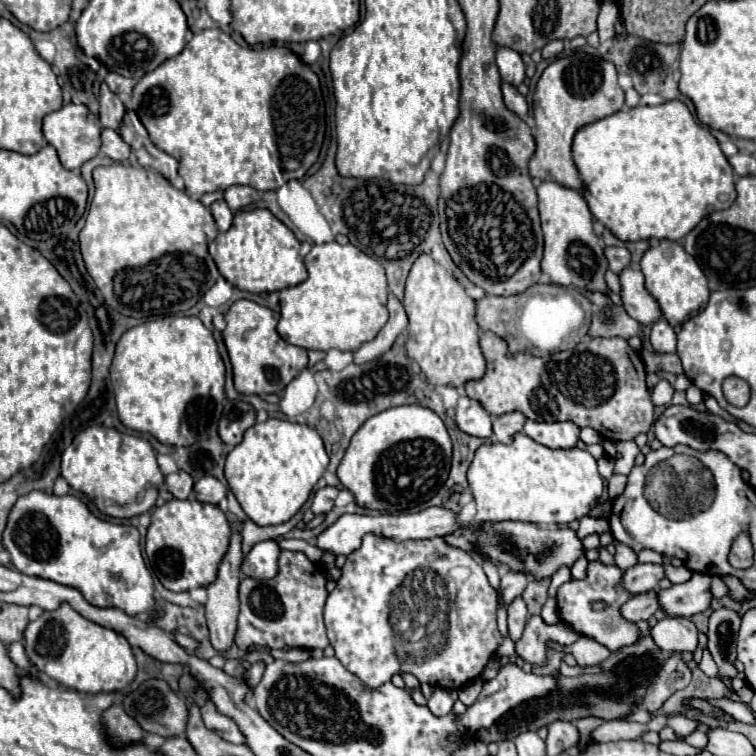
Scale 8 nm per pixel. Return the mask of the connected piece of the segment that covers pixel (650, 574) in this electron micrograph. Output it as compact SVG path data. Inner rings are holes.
M633 565L627 571L623 571L621 585L629 595L649 593L659 587L659 581L663 579L663 567L659 565Z

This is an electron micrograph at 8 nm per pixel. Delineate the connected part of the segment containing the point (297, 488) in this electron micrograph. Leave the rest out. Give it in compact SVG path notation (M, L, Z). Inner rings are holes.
M267 419L247 429L243 441L227 455L225 479L251 521L257 525L279 525L289 521L303 507L327 463L329 457L323 441L313 427Z

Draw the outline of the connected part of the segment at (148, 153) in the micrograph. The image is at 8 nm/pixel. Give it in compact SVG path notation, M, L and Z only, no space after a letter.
M131 109L125 111L119 135L131 147L131 153L137 157L139 165L155 169L155 171L159 171L171 179L177 177L177 161L169 153L165 153L153 145L147 129L141 125L135 111L131 111Z

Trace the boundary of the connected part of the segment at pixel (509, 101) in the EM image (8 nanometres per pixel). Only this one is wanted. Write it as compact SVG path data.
M503 83L503 99L505 99L505 105L507 105L507 109L509 111L513 111L513 113L517 113L521 119L527 115L527 111L529 111L529 107L527 107L527 101L525 101L525 97L513 87L513 85L507 85L507 83Z

